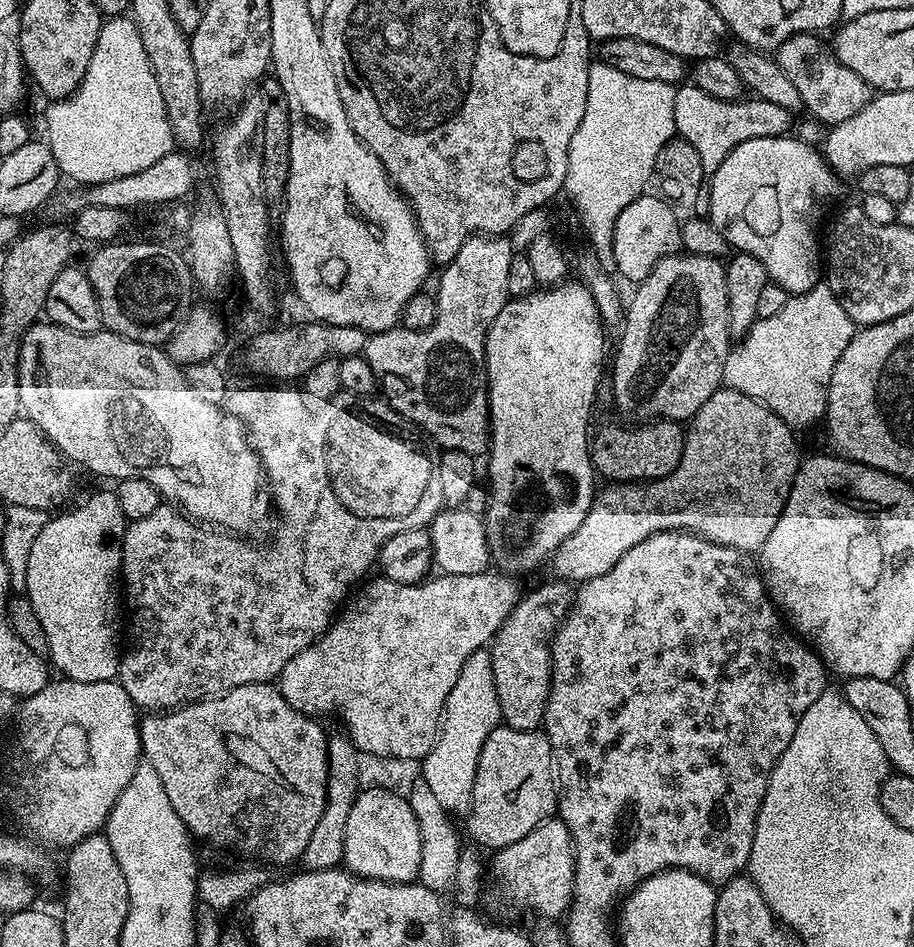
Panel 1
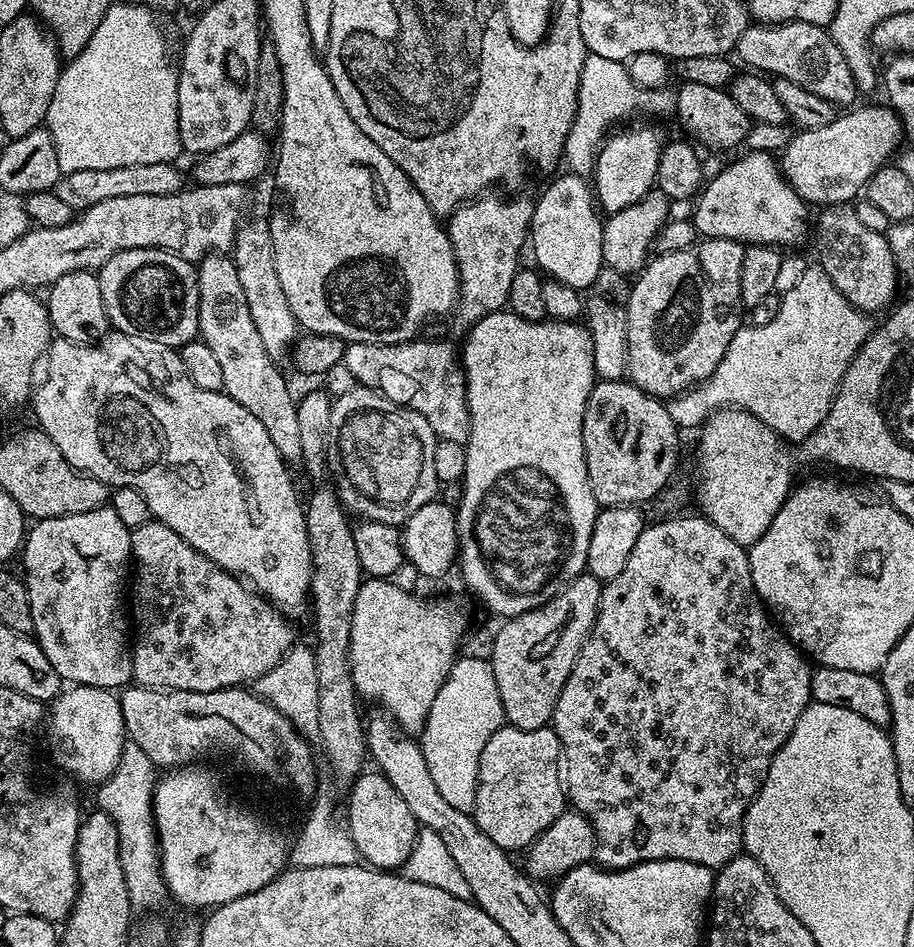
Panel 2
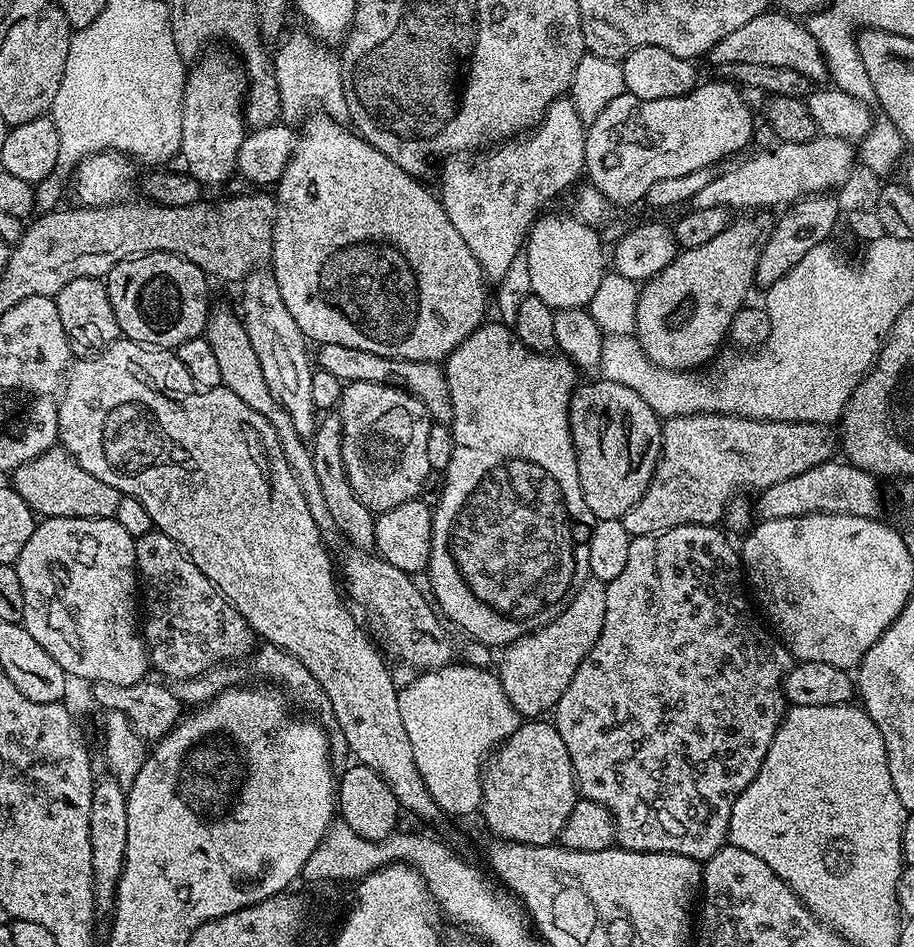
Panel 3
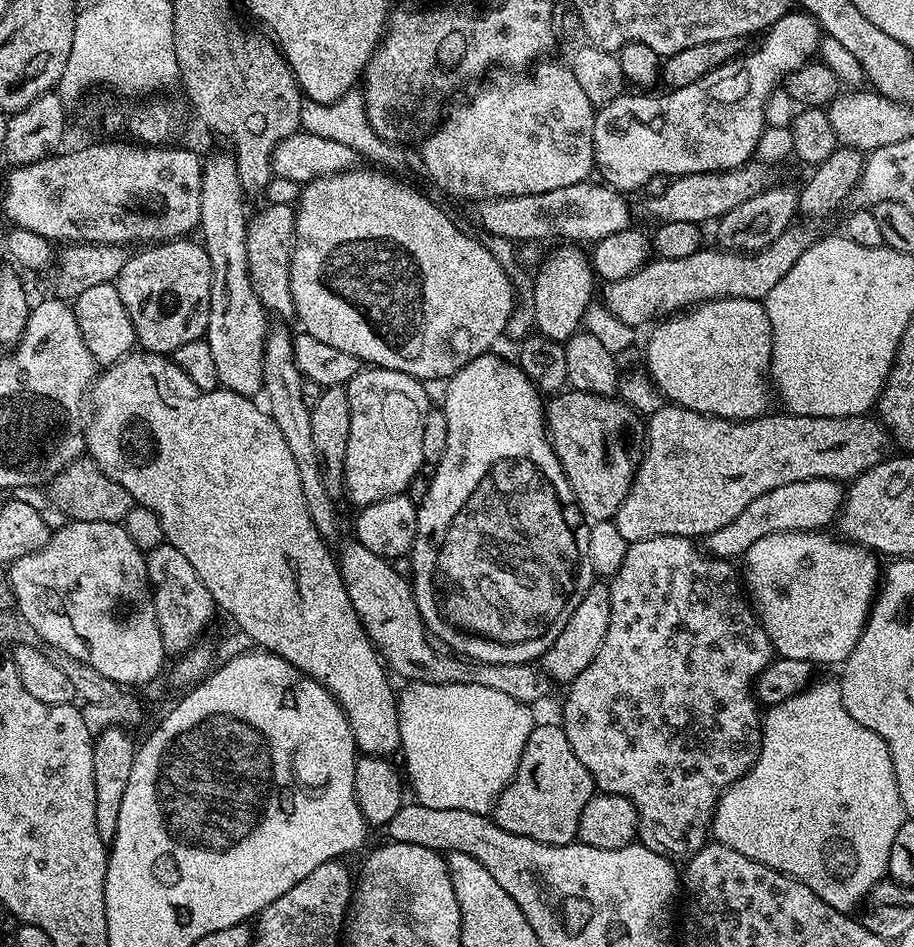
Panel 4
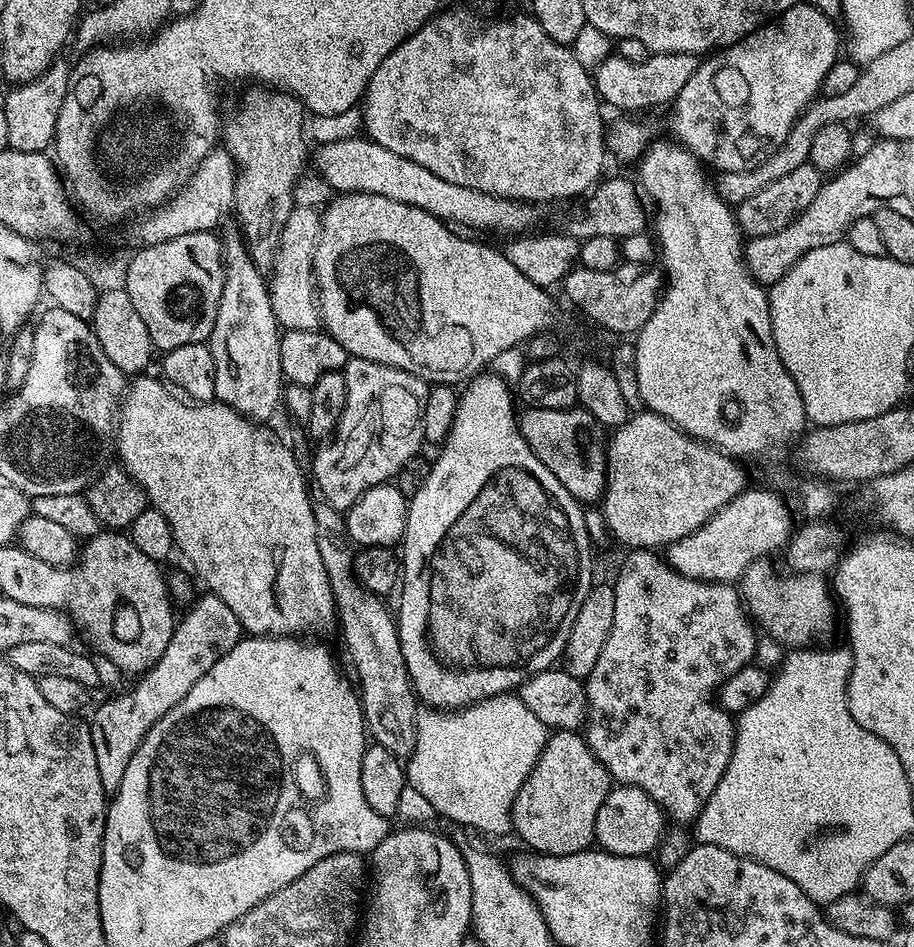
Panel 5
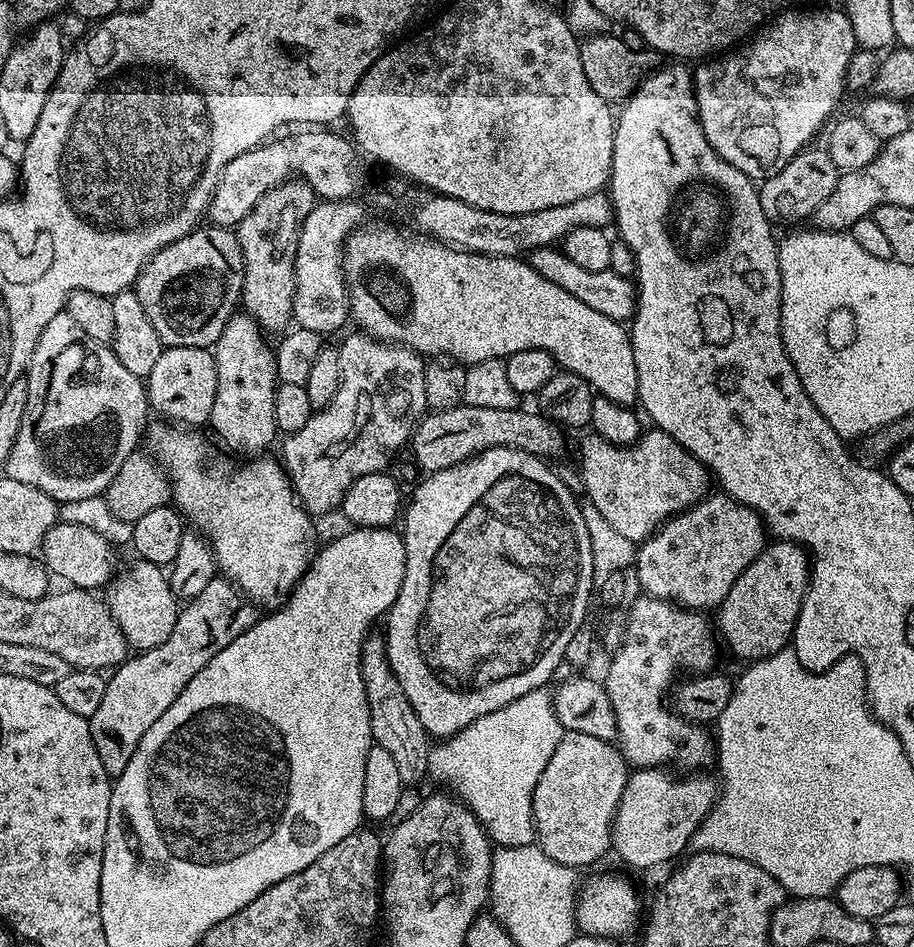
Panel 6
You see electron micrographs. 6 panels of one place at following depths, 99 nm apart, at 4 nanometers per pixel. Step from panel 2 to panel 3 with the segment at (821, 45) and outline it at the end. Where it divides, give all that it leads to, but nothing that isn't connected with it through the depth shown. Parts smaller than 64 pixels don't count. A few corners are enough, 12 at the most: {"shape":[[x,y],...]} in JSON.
{"shape":[[766,10],[709,50],[713,66],[790,66],[829,79],[799,19]]}

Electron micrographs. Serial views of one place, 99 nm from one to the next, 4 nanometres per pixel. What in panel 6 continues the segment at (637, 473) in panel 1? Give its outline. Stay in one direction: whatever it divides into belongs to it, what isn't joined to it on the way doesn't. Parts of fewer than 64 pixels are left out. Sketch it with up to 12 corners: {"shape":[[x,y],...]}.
{"shape":[[521,406],[429,411],[412,434],[424,474],[488,448],[562,455],[561,425]]}

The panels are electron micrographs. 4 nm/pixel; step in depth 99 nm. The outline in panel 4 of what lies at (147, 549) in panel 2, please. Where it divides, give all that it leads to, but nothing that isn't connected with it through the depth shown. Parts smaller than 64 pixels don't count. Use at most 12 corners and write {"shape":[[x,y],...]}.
{"shape":[[167,542],[146,553],[165,653],[218,616],[194,566]]}

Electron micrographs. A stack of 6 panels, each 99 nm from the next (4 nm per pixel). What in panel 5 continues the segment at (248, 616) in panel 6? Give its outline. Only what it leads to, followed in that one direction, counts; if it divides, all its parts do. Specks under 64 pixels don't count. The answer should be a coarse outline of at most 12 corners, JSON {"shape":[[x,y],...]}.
{"shape":[[197,595],[170,646],[90,719],[105,793],[144,736],[242,638]]}

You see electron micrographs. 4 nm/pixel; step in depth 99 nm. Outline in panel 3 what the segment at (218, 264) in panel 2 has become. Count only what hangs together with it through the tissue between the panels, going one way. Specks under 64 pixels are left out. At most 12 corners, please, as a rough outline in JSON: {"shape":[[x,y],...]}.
{"shape":[[216,307],[204,331],[223,387],[274,426],[320,536],[343,545],[311,447],[270,394],[243,319]]}

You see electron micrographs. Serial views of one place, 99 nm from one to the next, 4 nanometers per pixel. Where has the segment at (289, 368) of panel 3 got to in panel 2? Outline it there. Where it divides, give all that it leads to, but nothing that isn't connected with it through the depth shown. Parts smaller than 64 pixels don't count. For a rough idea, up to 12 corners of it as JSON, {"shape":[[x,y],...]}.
{"shape":[[263,215],[245,219],[230,257],[274,362],[287,361],[298,325],[274,266]]}

